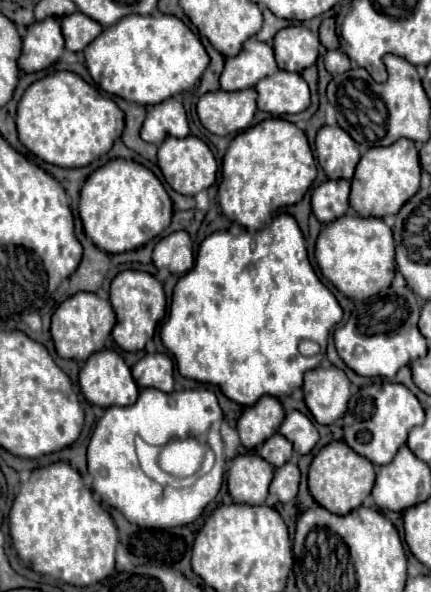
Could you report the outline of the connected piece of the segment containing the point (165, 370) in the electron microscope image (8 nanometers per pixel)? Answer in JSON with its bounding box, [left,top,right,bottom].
[132,354,174,390]

